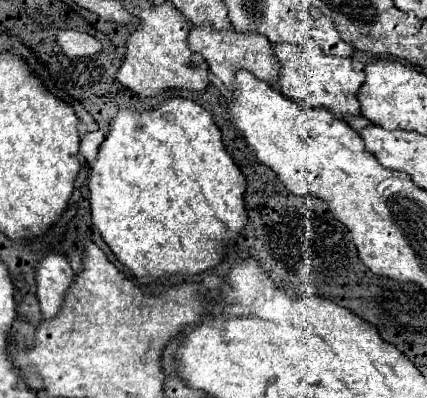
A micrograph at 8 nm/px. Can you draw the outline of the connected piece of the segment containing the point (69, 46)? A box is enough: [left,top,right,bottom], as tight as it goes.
[60,30,102,58]

